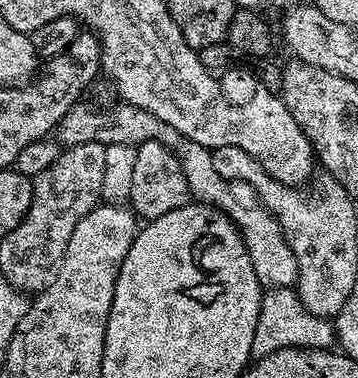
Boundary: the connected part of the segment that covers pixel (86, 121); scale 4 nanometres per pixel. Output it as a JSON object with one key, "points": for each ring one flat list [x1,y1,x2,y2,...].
{"points":[[125,101,119,102,118,111,105,111,102,107,73,107,56,128,56,139,59,144,70,149,78,149,83,145,105,145,107,143,133,143,144,141,160,141,169,147,182,163,182,172,188,181,191,196,197,202,206,203,209,207,226,214,227,219,238,229,244,245,248,249,248,257,252,261,252,269,256,269,256,277,263,288,294,287,298,282,298,266,296,257,276,221,276,217,260,201,256,189,239,179,225,179,216,173,212,162,212,150,191,139,185,139,176,129,172,129,160,121,152,113,139,107,133,107]]}

